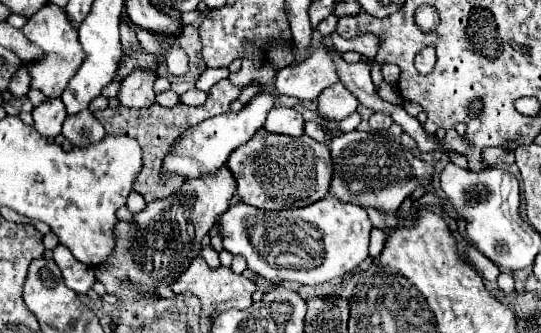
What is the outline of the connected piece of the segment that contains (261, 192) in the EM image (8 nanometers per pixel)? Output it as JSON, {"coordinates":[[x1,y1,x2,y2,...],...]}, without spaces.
{"coordinates":[[263,130,243,146,239,146,227,160,235,180,237,180,237,194,241,202,247,202,255,208,263,210,291,210,309,206,327,196,331,176,333,176,333,162,329,148,325,144,309,138,309,136,275,136]]}

